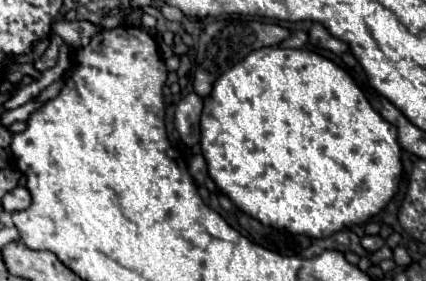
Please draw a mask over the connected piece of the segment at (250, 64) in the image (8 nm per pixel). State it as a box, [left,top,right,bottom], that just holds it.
[201,47,401,237]

